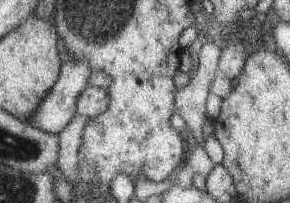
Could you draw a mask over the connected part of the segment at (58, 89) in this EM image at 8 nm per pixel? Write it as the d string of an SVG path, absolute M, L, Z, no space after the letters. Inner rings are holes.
M82 55L65 61L59 67L59 76L54 85L26 122L51 134L62 131L73 117L79 93L88 87L87 81L92 72Z

